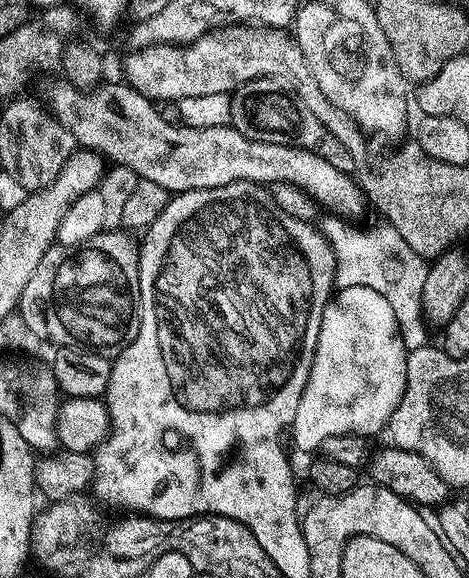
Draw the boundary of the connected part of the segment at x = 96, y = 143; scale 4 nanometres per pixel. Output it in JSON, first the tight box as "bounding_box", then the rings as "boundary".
{"bounding_box":[41,78,368,218],"boundary":[[[46,78],[42,84],[42,96],[41,99],[44,101],[45,107],[48,109],[50,115],[54,116],[60,123],[68,129],[72,135],[74,135],[75,141],[83,149],[97,152],[101,154],[107,161],[113,162],[115,165],[132,170],[137,174],[139,180],[147,180],[148,182],[156,182],[156,186],[164,186],[164,190],[168,190],[171,194],[177,194],[179,192],[191,192],[192,190],[204,190],[205,188],[215,188],[216,186],[228,186],[229,184],[235,184],[241,180],[247,180],[253,184],[261,184],[263,186],[269,186],[276,182],[288,182],[292,186],[296,186],[304,192],[304,194],[313,197],[314,203],[318,205],[319,209],[325,210],[327,213],[339,216],[341,218],[352,218],[350,216],[362,216],[368,212],[368,201],[366,196],[362,192],[362,187],[359,186],[357,179],[349,171],[341,172],[336,165],[330,160],[324,160],[320,156],[316,156],[314,153],[309,152],[306,148],[294,148],[293,143],[289,144],[273,144],[272,142],[260,142],[259,140],[249,140],[244,134],[240,134],[232,126],[221,127],[221,128],[210,128],[210,129],[196,129],[185,127],[182,124],[173,124],[166,120],[165,115],[161,111],[158,112],[156,109],[155,101],[148,99],[144,94],[140,94],[136,89],[131,88],[129,84],[125,82],[119,82],[119,84],[106,84],[107,82],[99,83],[98,87],[89,92],[76,86],[72,86],[69,81],[65,78],[58,78],[58,80],[50,80],[54,78]]]}

